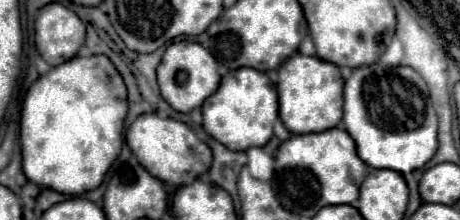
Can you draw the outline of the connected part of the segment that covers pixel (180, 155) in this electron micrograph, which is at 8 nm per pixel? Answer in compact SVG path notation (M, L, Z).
M141 114L125 134L125 140L137 160L147 168L147 172L163 182L183 186L197 180L211 166L211 150L201 142L195 132L173 118L159 118L157 114Z

